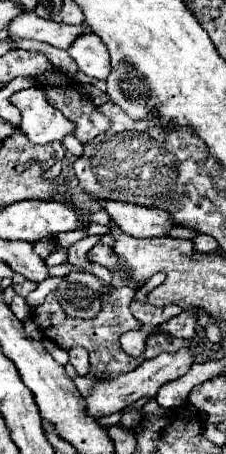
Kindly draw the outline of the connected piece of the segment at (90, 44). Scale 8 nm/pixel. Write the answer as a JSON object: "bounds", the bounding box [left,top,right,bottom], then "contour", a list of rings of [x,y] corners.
{"bounds":[68,33,110,81],"contour":[[[94,33],[88,35],[80,35],[80,39],[76,39],[76,43],[72,43],[72,47],[68,49],[70,57],[78,63],[80,71],[86,73],[92,79],[102,79],[106,81],[110,75],[110,55],[104,43],[100,43],[100,37],[96,37]]]}

